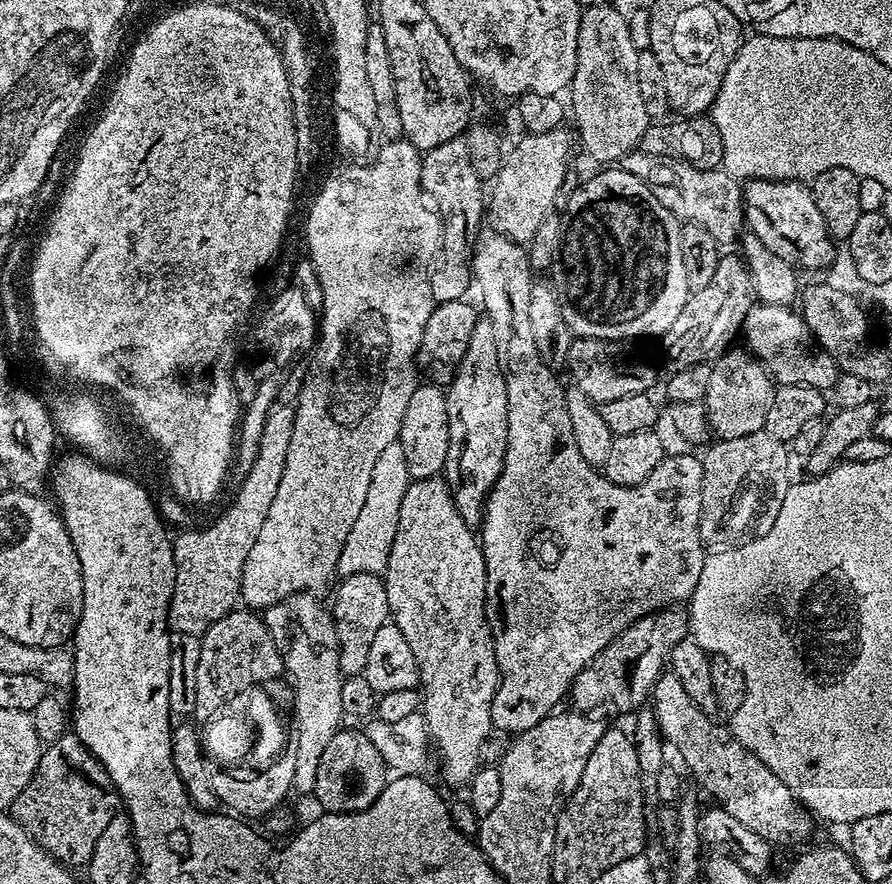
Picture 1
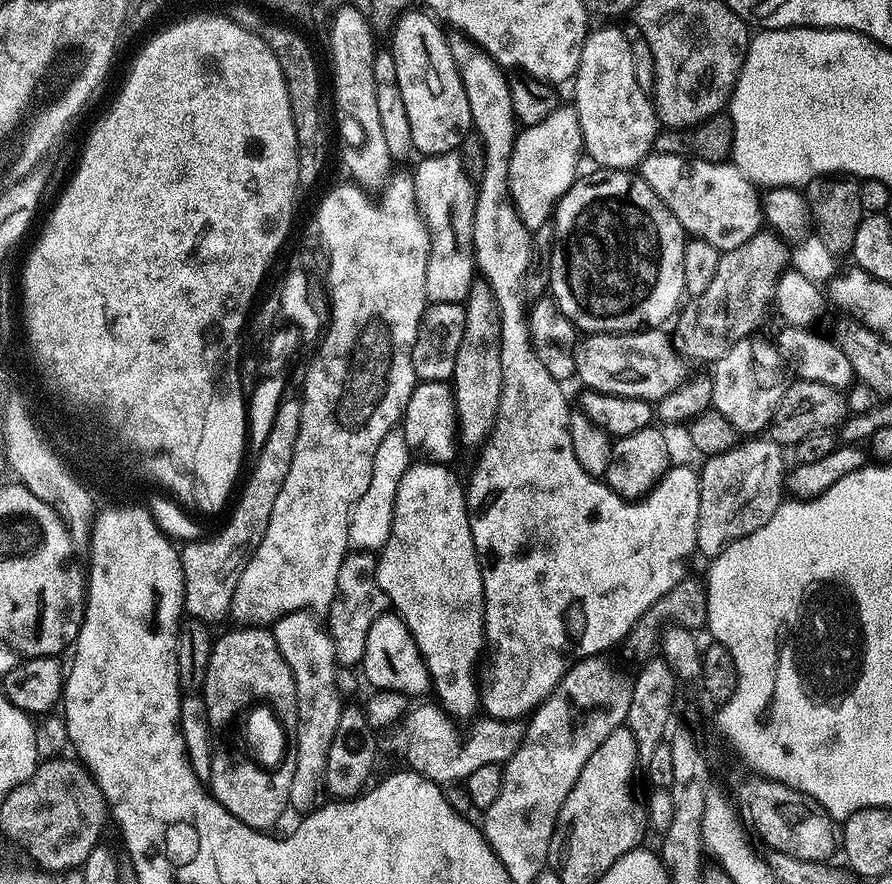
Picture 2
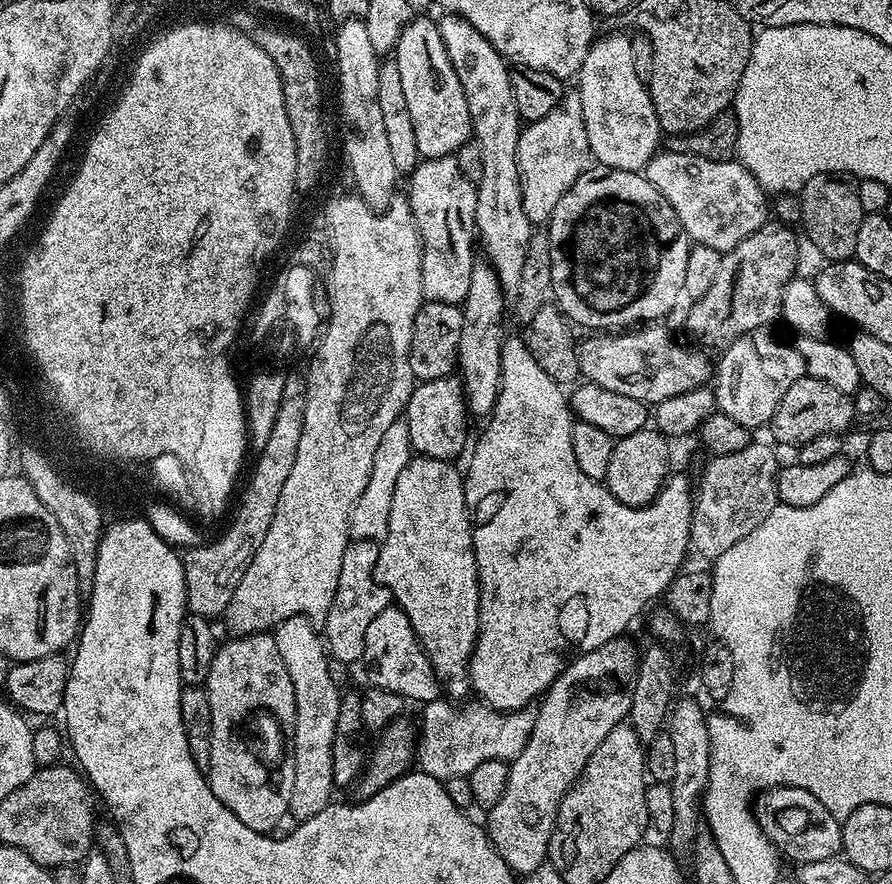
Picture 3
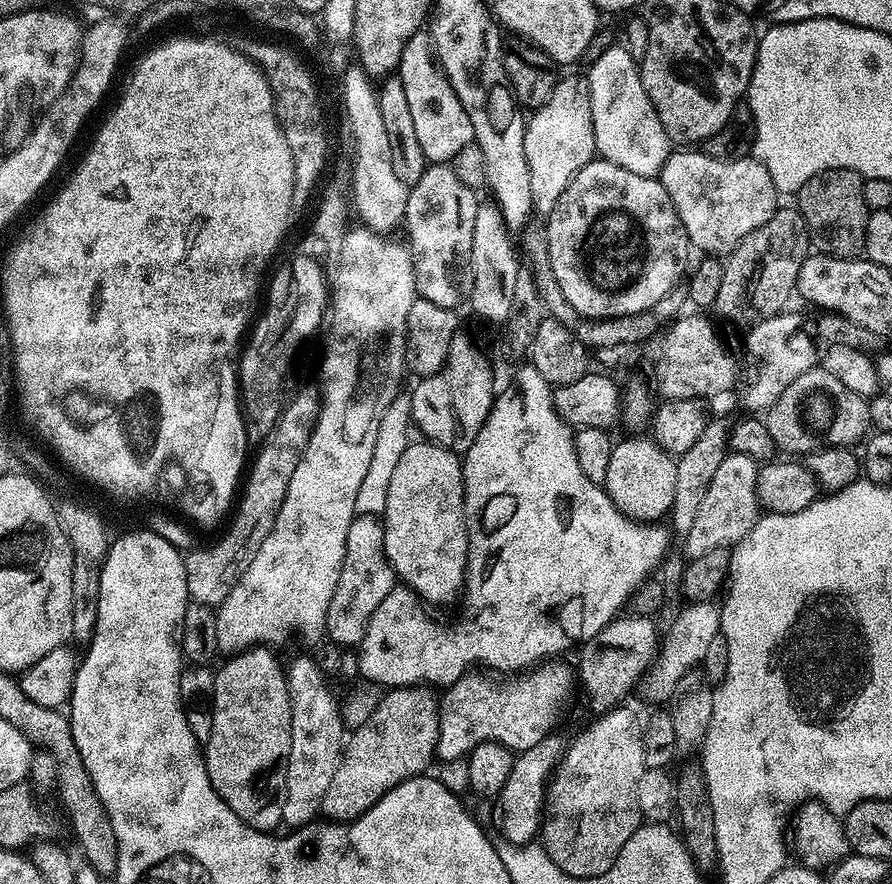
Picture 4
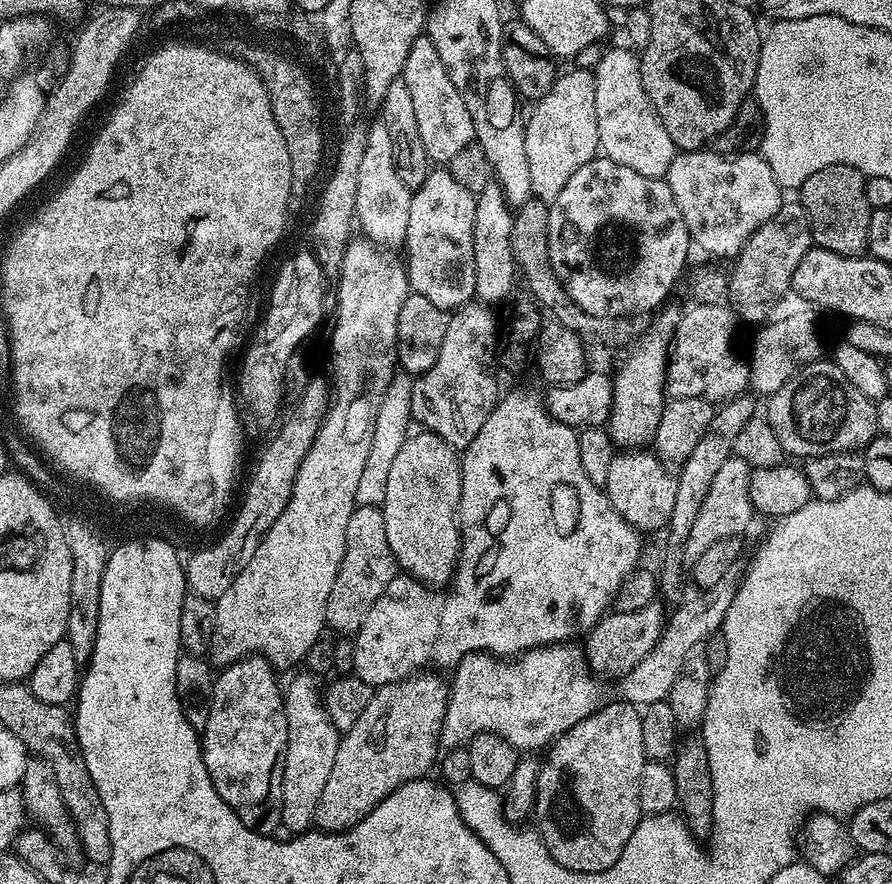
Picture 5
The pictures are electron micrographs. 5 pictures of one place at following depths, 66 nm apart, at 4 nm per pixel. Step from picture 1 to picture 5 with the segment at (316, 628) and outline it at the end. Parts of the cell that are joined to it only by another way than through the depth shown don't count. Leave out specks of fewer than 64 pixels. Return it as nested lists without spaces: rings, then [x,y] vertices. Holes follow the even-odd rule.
[[[308,670],[300,671],[295,673],[297,676],[283,689],[284,709],[288,723],[288,745],[284,755],[282,774],[280,823],[294,834],[307,832],[313,827],[318,810],[318,798],[322,798],[322,790],[326,790],[330,770],[334,770],[334,758],[338,754],[342,735],[328,720],[321,689],[319,687],[316,689],[317,677]]]

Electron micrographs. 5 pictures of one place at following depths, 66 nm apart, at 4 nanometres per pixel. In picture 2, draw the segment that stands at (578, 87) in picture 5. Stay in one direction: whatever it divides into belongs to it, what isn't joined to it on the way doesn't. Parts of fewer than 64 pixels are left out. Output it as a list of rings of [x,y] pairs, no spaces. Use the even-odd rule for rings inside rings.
[[[572,106],[556,108],[554,114],[550,114],[550,118],[542,118],[538,126],[521,127],[517,131],[508,167],[508,195],[520,223],[529,230],[535,230],[553,219],[556,204],[578,178],[576,167],[583,152],[582,126]]]

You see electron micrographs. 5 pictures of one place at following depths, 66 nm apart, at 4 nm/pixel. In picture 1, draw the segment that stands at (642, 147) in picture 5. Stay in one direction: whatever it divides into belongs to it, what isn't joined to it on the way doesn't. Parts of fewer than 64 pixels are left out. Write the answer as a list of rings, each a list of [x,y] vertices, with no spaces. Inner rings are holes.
[[[593,2],[585,7],[580,14],[580,25],[578,26],[578,58],[576,59],[576,69],[574,70],[574,78],[570,85],[570,93],[572,92],[572,104],[570,100],[570,112],[576,115],[576,128],[580,131],[580,140],[584,143],[584,148],[596,160],[601,160],[601,165],[608,166],[613,162],[623,161],[624,157],[630,152],[639,149],[642,134],[649,131],[650,117],[646,114],[646,106],[642,106],[642,93],[638,90],[638,52],[634,46],[634,42],[630,42],[630,26],[628,25],[628,16],[620,13],[618,9],[611,8],[608,4],[599,4]]]

